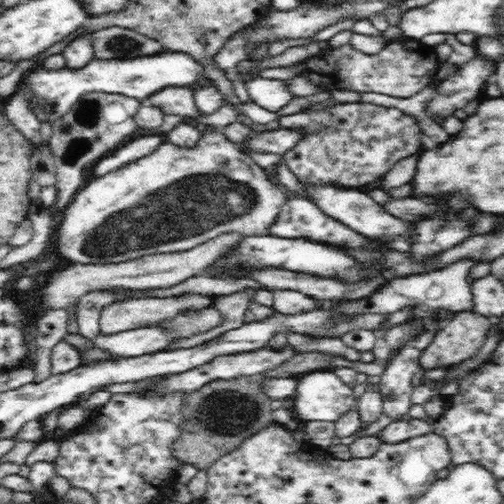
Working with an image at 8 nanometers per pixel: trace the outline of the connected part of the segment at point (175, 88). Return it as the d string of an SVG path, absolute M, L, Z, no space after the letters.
M168 85L144 100L146 107L158 108L164 114L198 116L194 109L192 86Z

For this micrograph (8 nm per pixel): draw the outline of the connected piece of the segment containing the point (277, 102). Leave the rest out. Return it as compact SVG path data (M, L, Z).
M257 77L245 83L251 101L272 112L280 111L295 98L288 80Z

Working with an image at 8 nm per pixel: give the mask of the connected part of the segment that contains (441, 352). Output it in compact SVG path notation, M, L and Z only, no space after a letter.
M460 312L442 325L430 344L422 349L419 368L428 372L436 368L448 369L456 363L476 356L484 344L490 320L476 312Z

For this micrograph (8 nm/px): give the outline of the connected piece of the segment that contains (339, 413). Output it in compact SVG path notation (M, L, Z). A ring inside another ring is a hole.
M332 369L312 371L299 378L302 384L292 407L298 421L336 423L359 410L356 393Z

